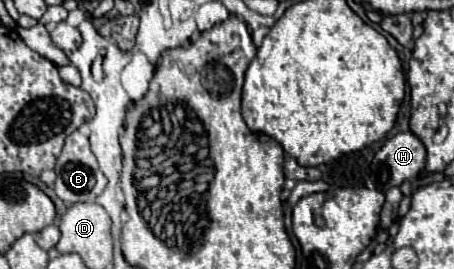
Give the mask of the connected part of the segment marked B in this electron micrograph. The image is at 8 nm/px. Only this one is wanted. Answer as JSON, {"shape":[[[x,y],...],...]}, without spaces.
{"shape":[[[72,132],[66,142],[64,142],[64,148],[62,148],[62,154],[58,156],[56,160],[56,166],[54,166],[54,172],[56,172],[56,184],[54,184],[54,192],[58,194],[58,198],[62,198],[64,202],[94,202],[96,196],[102,194],[102,190],[106,188],[108,180],[106,176],[102,174],[102,170],[98,168],[98,162],[96,162],[96,156],[92,154],[90,150],[90,142],[84,134],[80,132]]]}

